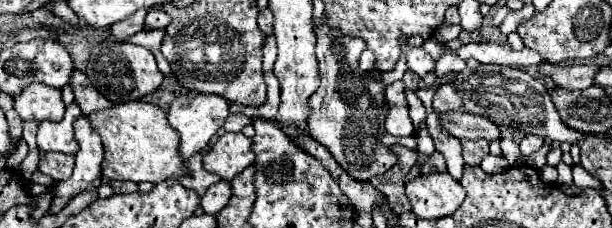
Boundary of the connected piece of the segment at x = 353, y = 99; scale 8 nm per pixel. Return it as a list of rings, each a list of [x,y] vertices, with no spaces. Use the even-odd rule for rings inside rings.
[[[327,16],[313,22],[313,30],[317,34],[317,62],[321,86],[309,98],[309,134],[323,144],[337,164],[357,178],[359,182],[369,182],[377,174],[385,174],[395,166],[397,158],[391,154],[391,148],[381,142],[385,136],[385,86],[397,80],[402,80],[407,64],[405,59],[399,59],[394,70],[383,72],[379,76],[371,76],[359,68],[359,56],[367,48],[363,38],[345,38],[339,30],[331,30],[327,26]]]

